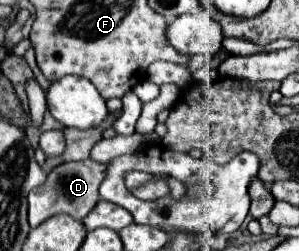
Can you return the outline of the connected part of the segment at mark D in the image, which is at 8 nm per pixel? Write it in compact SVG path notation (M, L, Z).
M91 158L81 160L81 162L65 162L55 166L49 174L47 180L29 192L29 224L31 228L37 228L41 222L55 214L69 214L75 220L83 220L87 212L99 202L99 184L103 182L105 176L105 164L93 162Z

